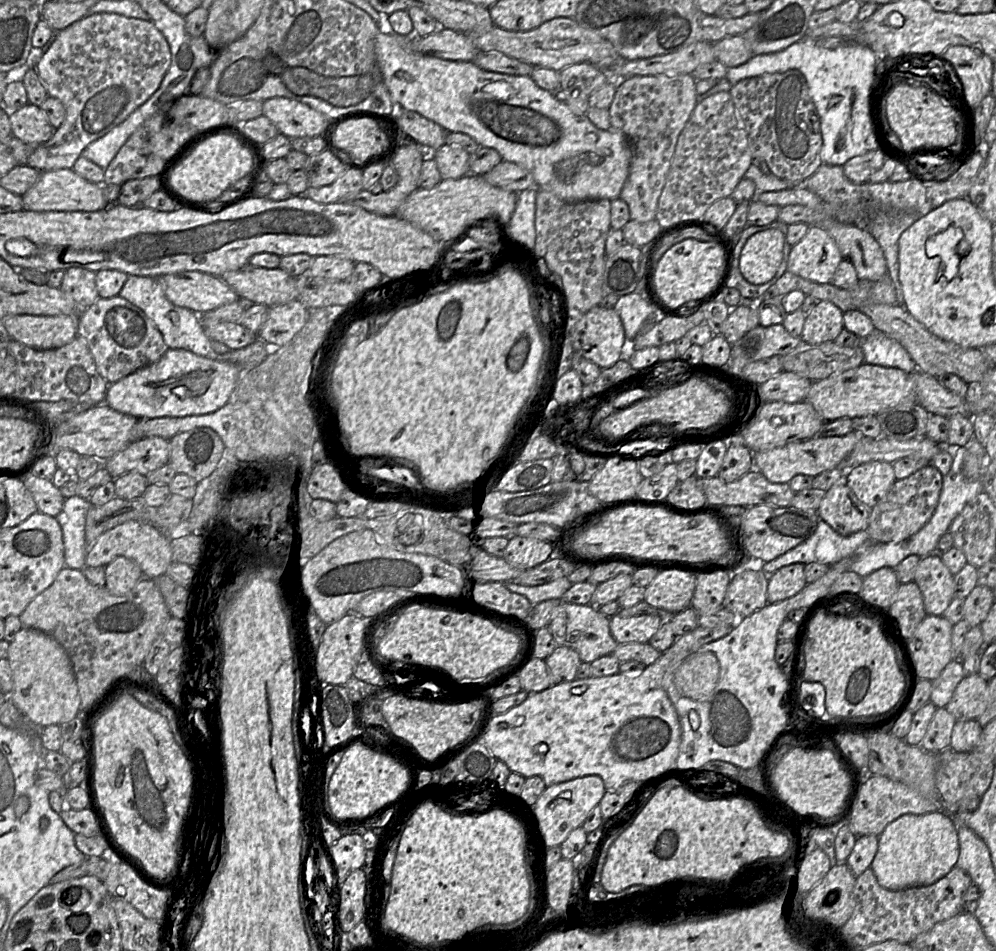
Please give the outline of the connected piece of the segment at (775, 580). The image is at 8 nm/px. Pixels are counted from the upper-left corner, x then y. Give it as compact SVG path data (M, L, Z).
M794 563L769 575L766 593L768 604L791 598L807 585L804 567L805 564Z

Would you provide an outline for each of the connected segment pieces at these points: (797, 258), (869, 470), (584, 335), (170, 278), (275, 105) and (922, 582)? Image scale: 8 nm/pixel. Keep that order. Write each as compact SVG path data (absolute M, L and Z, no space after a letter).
M809 225L806 235L792 246L787 270L820 284L831 283L844 259L837 243L821 225Z
M870 461L852 467L844 474L844 483L869 508L876 506L895 482L891 463Z
M595 306L575 323L571 330L573 350L601 369L623 357L625 332L619 314L613 309Z
M185 271L156 278L166 298L174 305L204 314L239 300L238 294L221 277Z
M274 97L263 102L263 116L270 119L280 134L289 139L320 136L328 117L300 101L285 97Z
M939 555L922 557L916 567L913 581L918 585L927 615L942 616L955 597L954 575Z

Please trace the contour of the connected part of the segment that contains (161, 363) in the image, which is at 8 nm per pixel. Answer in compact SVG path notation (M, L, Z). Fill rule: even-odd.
M169 348L157 362L109 385L104 403L139 420L208 414L228 402L240 377L241 368L236 364Z

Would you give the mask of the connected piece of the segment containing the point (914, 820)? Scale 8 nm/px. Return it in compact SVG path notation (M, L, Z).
M936 810L926 814L904 814L889 823L878 836L878 849L870 868L878 883L891 891L911 887L928 886L947 875L956 865L959 855L957 824L954 818L944 810Z

